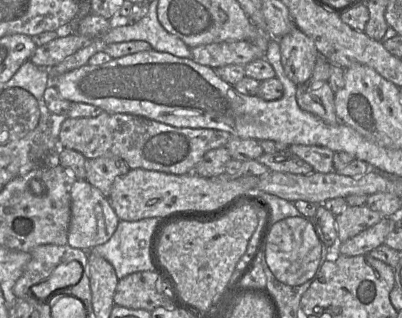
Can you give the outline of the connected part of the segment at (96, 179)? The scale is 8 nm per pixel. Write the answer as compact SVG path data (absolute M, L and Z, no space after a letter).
M97 157L86 159L86 180L108 198L116 177L126 174L130 168L119 157Z

